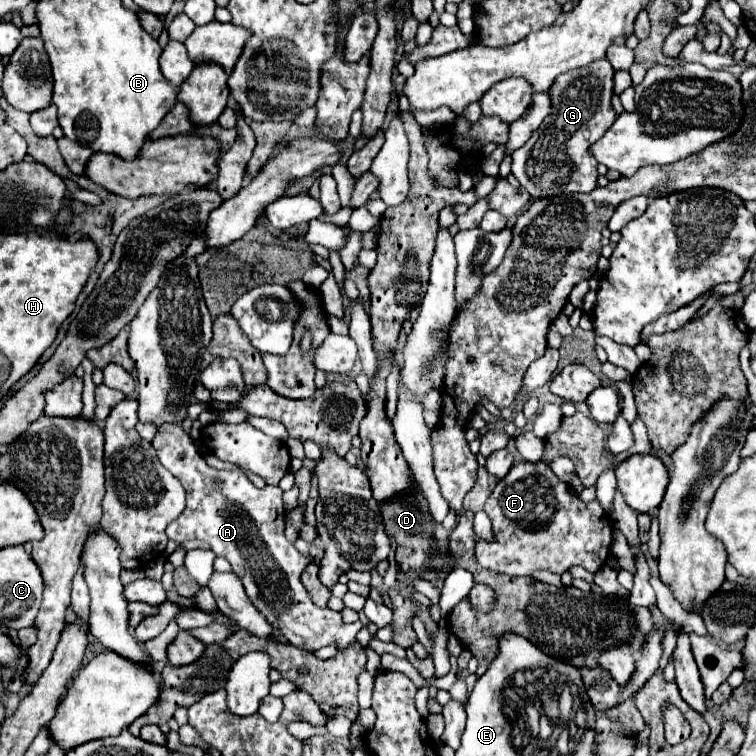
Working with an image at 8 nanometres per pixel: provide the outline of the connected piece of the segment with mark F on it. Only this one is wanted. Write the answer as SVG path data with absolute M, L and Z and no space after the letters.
M518 462L498 480L484 512L494 528L492 540L476 536L476 558L482 568L508 576L530 576L536 570L562 574L572 566L598 572L610 554L610 522L600 502L582 502L544 462Z

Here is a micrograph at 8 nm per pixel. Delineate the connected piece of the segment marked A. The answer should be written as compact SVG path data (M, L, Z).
M180 424L160 426L152 446L158 452L160 462L186 490L186 508L166 528L168 540L178 544L198 540L208 544L216 556L224 556L232 564L234 574L242 580L252 604L268 622L272 622L272 626L282 630L292 646L314 652L334 644L338 650L344 650L356 640L356 634L362 628L360 622L348 624L342 620L340 612L318 608L310 600L300 580L308 560L284 536L286 508L278 486L256 488L242 470L216 470L208 466Z

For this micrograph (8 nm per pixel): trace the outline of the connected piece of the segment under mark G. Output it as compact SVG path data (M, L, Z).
M606 58L584 68L560 74L550 88L552 112L530 140L512 152L512 174L530 192L532 198L556 194L590 194L596 188L598 162L590 154L590 146L612 126L616 112L610 106L614 94L614 70Z

